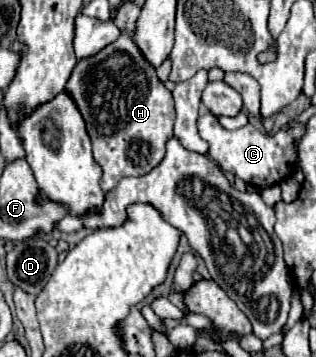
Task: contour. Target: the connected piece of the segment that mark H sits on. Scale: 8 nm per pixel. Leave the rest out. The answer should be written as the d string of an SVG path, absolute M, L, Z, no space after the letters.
M121 35L117 41L101 49L97 55L79 61L65 89L69 91L69 95L73 95L75 103L81 107L87 133L93 143L93 157L103 169L101 177L103 191L113 189L125 175L149 173L165 157L165 143L167 139L173 137L173 119L175 119L173 97L165 89L165 85L157 79L155 69L149 67L145 57L137 51L137 45L129 35Z

